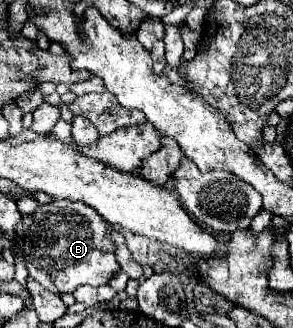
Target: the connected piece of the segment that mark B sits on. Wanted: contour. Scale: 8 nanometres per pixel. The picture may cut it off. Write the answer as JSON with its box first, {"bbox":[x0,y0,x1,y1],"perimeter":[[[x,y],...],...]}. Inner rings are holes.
{"bbox":[22,199,120,293],"perimeter":[[[52,199],[34,211],[34,225],[24,241],[22,249],[30,263],[46,271],[60,293],[74,293],[80,285],[108,285],[120,271],[114,255],[114,245],[106,231],[112,229],[92,207],[82,201]]]}

